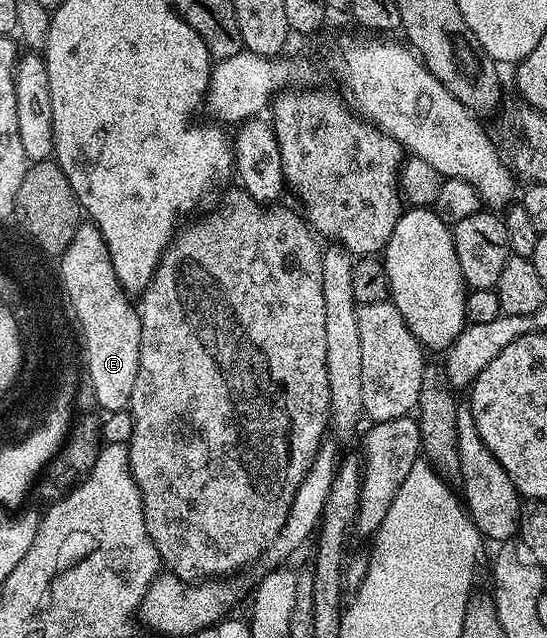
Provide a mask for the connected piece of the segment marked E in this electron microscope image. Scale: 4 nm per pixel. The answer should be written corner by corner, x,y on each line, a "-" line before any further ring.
80,225
77,233
73,237
73,241
63,250
61,258
58,260
57,266
62,275
62,290
65,292
66,298
69,300
71,306
74,308
74,316
77,320
78,326
81,328
81,355
85,360
87,358
87,375
85,371
85,379
91,382
91,391
95,394
95,399
104,407
104,412
110,413
112,411
124,410
130,404
131,394
133,393
133,381
137,381
137,369
139,368
139,350
141,349
141,321
139,320
139,312
136,304
129,298
123,286
119,283
117,273
113,269
113,261
109,257
109,249
105,245
105,241
101,237
101,233
93,225

